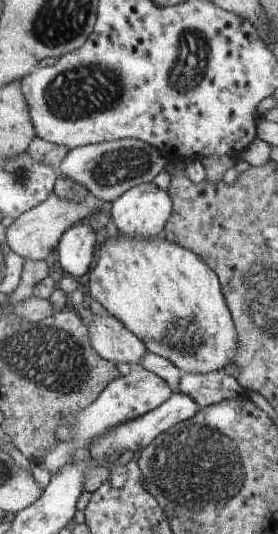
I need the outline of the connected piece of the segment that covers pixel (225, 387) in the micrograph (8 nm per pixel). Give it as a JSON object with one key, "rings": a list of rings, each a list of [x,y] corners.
{"rings":[[[224,369],[199,375],[181,372],[179,390],[191,396],[200,404],[200,408],[236,398],[246,392],[234,377],[224,372]]]}

